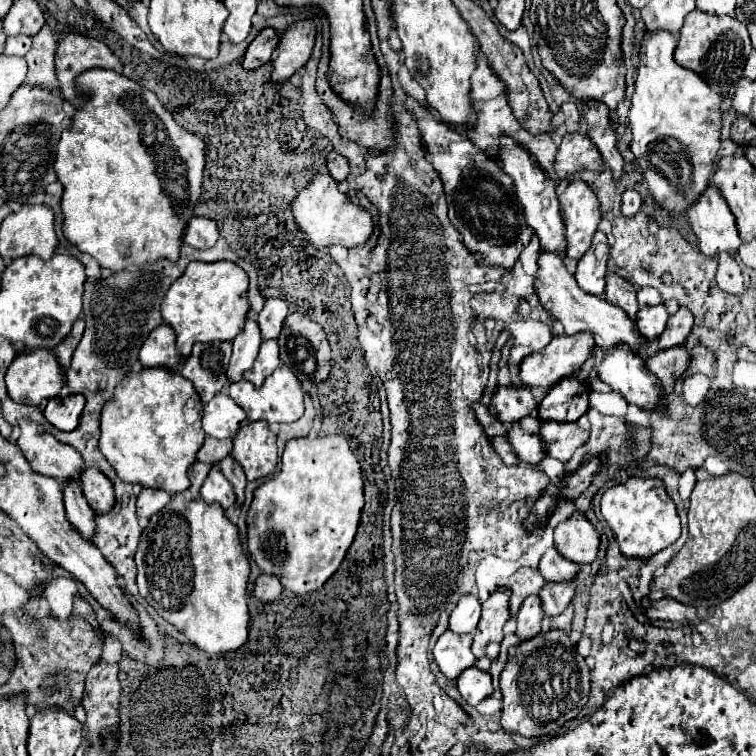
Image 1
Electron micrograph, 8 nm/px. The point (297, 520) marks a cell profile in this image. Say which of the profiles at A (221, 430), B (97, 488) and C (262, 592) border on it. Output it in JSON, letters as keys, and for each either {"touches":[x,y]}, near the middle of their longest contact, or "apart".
{"A":"apart","B":"apart","C":{"touches":[276,576]}}

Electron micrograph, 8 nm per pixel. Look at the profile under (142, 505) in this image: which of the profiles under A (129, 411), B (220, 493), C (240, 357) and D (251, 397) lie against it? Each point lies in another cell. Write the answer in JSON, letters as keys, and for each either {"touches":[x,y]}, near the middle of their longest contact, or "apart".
{"A":{"touches":[159,489]},"B":"apart","C":"apart","D":"apart"}

